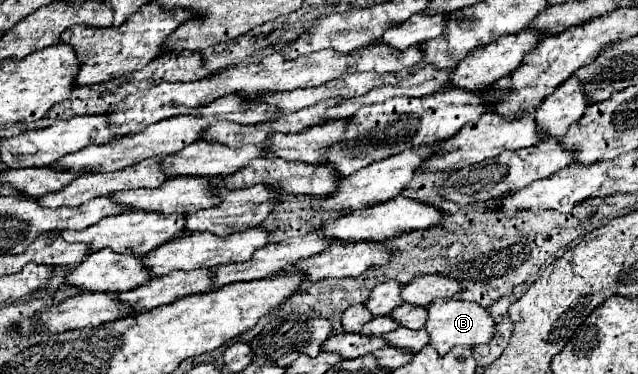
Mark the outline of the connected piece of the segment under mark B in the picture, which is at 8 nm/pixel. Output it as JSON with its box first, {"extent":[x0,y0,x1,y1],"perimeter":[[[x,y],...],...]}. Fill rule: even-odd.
{"extent":[426,298,494,356],"perimeter":[[[440,298],[426,306],[428,320],[426,320],[426,332],[430,334],[430,346],[436,348],[440,356],[444,356],[454,346],[478,346],[488,344],[494,334],[494,320],[492,316],[478,306],[476,302],[462,302],[456,298]]]}

